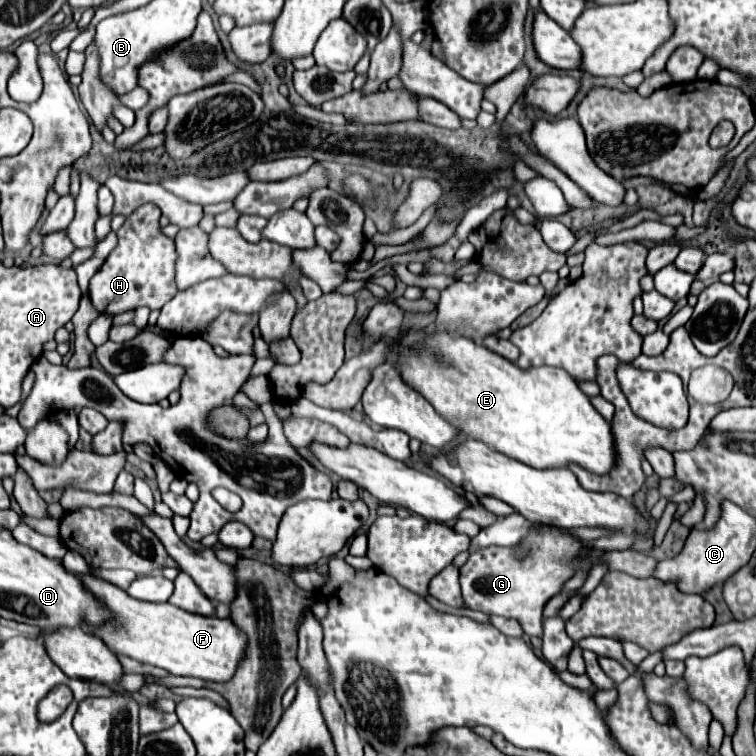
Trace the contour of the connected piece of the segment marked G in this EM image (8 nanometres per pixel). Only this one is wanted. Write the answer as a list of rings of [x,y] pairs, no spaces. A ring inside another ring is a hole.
[[[532,525],[530,533],[518,543],[528,551],[524,559],[518,559],[512,547],[484,547],[470,553],[468,561],[460,567],[462,597],[468,609],[476,609],[488,615],[502,615],[520,619],[524,633],[530,637],[542,637],[542,609],[546,601],[558,595],[564,583],[576,573],[584,553],[584,545],[568,531],[554,525]]]

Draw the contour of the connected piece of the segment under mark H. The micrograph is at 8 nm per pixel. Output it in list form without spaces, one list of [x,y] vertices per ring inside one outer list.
[[[146,203],[128,215],[124,225],[116,231],[118,245],[106,257],[100,271],[90,279],[90,299],[100,315],[114,317],[138,307],[160,311],[178,293],[174,281],[174,263],[178,259],[176,245],[174,239],[162,233],[158,223],[160,215],[162,211],[158,205]]]

